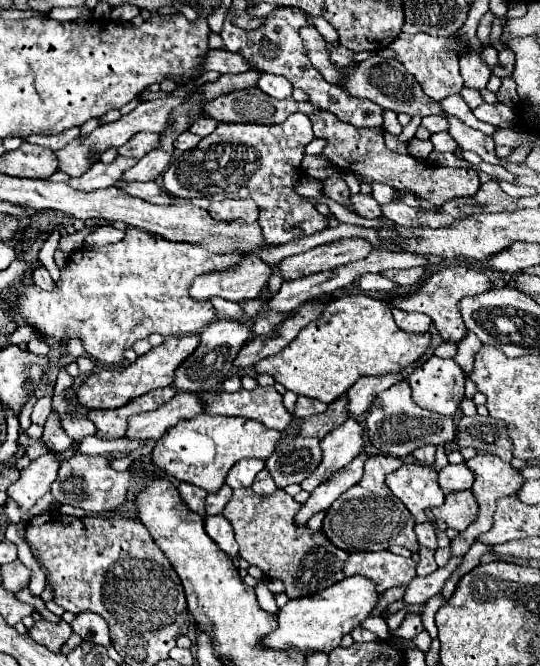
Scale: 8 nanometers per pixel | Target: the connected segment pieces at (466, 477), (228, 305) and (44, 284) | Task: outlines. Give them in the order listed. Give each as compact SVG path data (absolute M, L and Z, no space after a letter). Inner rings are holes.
M463 463L457 465L447 465L439 471L439 485L443 489L443 493L449 491L461 491L461 489L469 489L475 481L473 471L469 471L469 467L465 467Z
M212 297L211 303L217 311L217 319L233 319L233 321L241 321L243 319L243 307L241 303L235 303L235 301L225 301L225 299L219 299L219 297Z
M39 267L33 271L33 283L45 291L53 291L55 289L55 281L51 279L49 271L45 267Z

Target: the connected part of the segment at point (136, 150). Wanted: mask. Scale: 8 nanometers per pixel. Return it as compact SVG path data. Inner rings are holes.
M137 133L133 139L129 139L125 145L119 147L119 155L141 159L149 149L157 147L157 139L159 133Z

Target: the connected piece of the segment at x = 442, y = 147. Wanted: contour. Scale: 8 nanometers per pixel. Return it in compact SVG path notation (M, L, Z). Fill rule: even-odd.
M441 131L441 133L435 133L431 135L431 143L433 143L433 151L455 151L457 149L457 143L453 141L453 137L449 137L447 131Z

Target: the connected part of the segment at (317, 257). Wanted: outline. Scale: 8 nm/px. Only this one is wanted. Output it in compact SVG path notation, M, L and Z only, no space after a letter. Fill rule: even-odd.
M351 237L351 239L339 239L333 243L319 245L307 253L299 253L293 257L287 257L281 261L281 273L285 281L301 279L311 273L321 273L327 269L335 269L339 265L345 265L349 261L365 259L373 251L373 245L369 245L367 239Z

